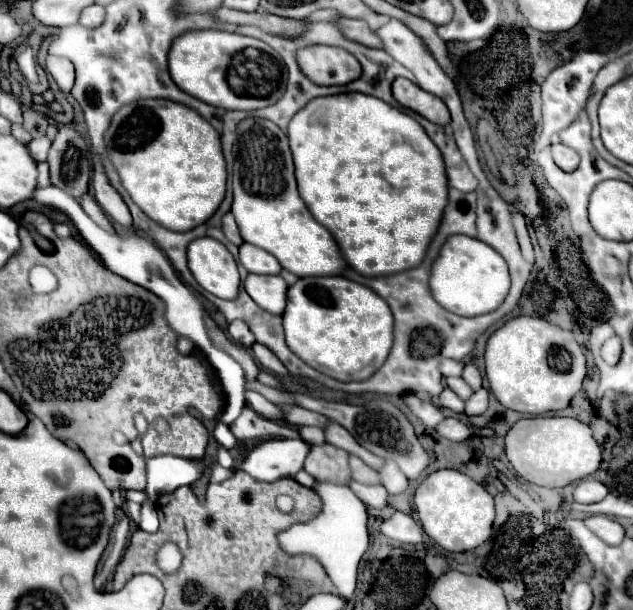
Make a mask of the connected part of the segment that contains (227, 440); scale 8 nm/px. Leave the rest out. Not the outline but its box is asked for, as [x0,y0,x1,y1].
[214,423,236,449]

